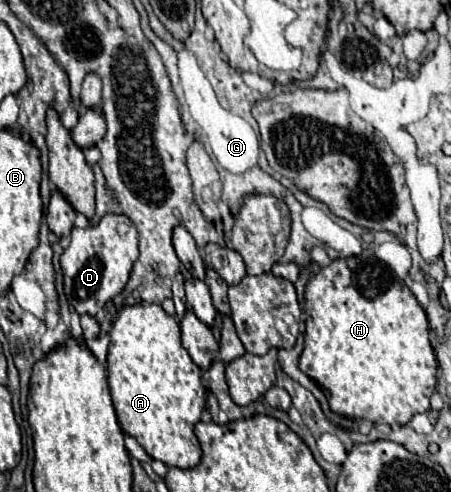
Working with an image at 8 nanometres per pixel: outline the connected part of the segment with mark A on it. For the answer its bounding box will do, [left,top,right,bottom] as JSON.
[107,305,205,469]

